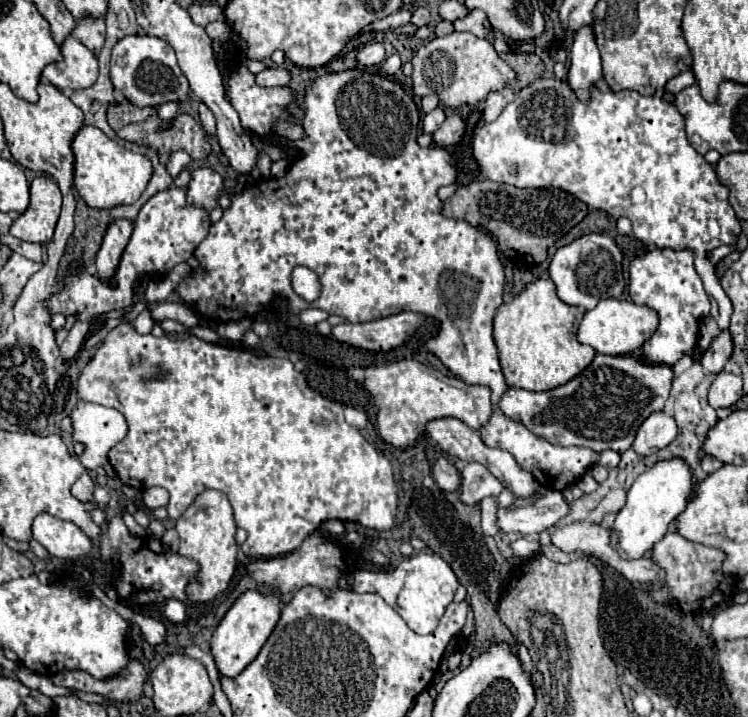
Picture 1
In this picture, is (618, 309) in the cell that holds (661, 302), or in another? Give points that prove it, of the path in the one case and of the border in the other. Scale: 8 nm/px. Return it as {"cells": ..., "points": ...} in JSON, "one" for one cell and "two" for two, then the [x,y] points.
{"cells":"two","points":[[627,295],[636,304],[646,305],[658,313],[658,329],[655,329],[654,335],[642,346],[641,352]]}

